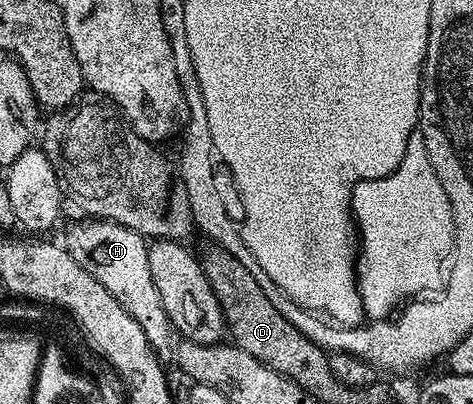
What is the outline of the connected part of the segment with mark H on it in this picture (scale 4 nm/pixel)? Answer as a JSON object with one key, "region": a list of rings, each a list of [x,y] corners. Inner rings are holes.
{"region":[[[95,219],[79,223],[71,231],[71,240],[65,243],[67,251],[113,297],[117,297],[117,305],[141,325],[141,330],[160,359],[167,361],[177,350],[177,332],[172,327],[165,313],[165,305],[161,305],[161,293],[157,293],[157,285],[153,285],[153,273],[149,269],[149,243],[142,235],[125,225],[111,223],[107,219]]]}

